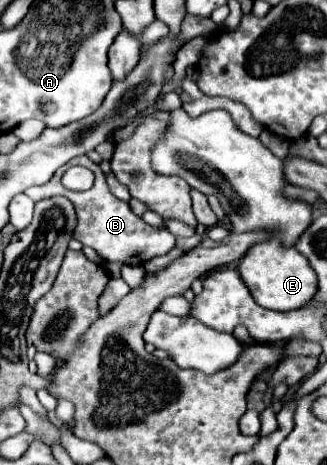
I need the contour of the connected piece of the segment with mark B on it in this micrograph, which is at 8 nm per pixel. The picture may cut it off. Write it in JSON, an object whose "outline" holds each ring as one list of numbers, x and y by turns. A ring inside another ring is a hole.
{"outline":[[87,155,75,157,73,161,69,161,67,165,59,167,55,171,55,175,51,177,51,181,47,181,45,185,39,187,29,187,25,191,27,197,31,197,33,201,41,201,47,197,67,197,75,211,77,211,77,233,73,235,77,241,81,241,87,247,93,247,101,259,105,261,117,261,123,265,145,265,149,259,157,257,157,255,165,255,175,247,175,237,167,231,167,229,159,229,159,227,151,227,147,223,143,223,141,217,137,217,127,201,117,199,109,187,105,187,105,173,101,171,101,167,97,163,93,163],[71,165,85,165,95,173,95,185,89,191,69,191,61,185,61,175,71,167]]}

